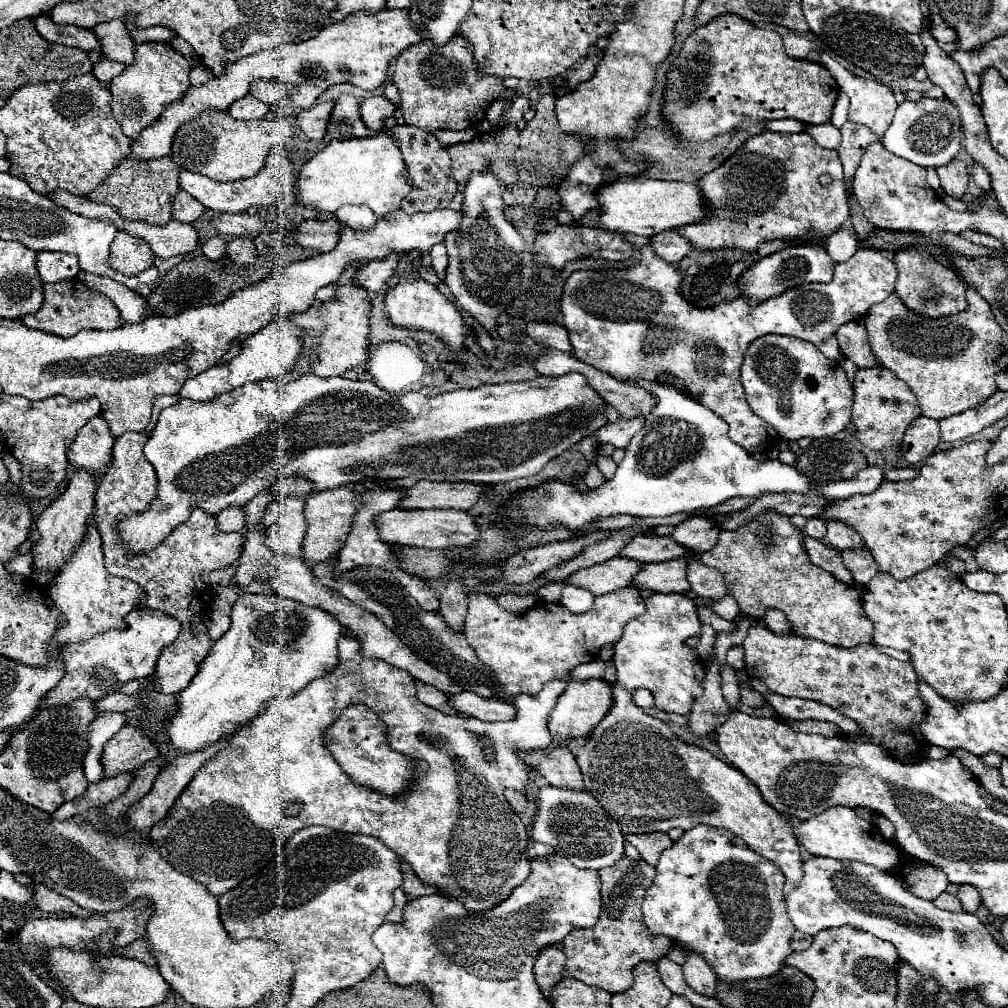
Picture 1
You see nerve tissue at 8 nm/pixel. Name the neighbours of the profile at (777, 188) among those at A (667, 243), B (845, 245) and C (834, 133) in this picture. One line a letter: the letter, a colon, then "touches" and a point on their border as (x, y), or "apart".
A: touches (684, 237)
B: touches (834, 232)
C: touches (818, 143)

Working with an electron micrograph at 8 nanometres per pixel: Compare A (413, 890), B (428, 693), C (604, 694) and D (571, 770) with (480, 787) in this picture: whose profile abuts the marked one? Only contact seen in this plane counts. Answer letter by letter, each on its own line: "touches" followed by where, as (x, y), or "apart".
A: touches (418, 875)
B: touches (430, 705)
C: touches (559, 697)
D: touches (529, 751)

